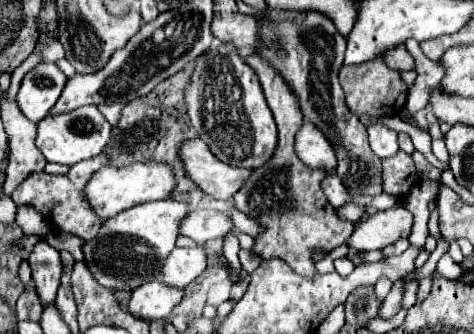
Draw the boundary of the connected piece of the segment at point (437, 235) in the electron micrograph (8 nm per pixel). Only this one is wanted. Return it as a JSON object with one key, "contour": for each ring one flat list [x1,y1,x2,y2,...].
{"contour":[[432,201,432,203,430,203,430,219,428,222,428,230,429,230,429,234,431,234,431,236,433,236,437,242,443,239,438,227,439,226,438,220,439,220,439,215,436,207,436,201]]}

